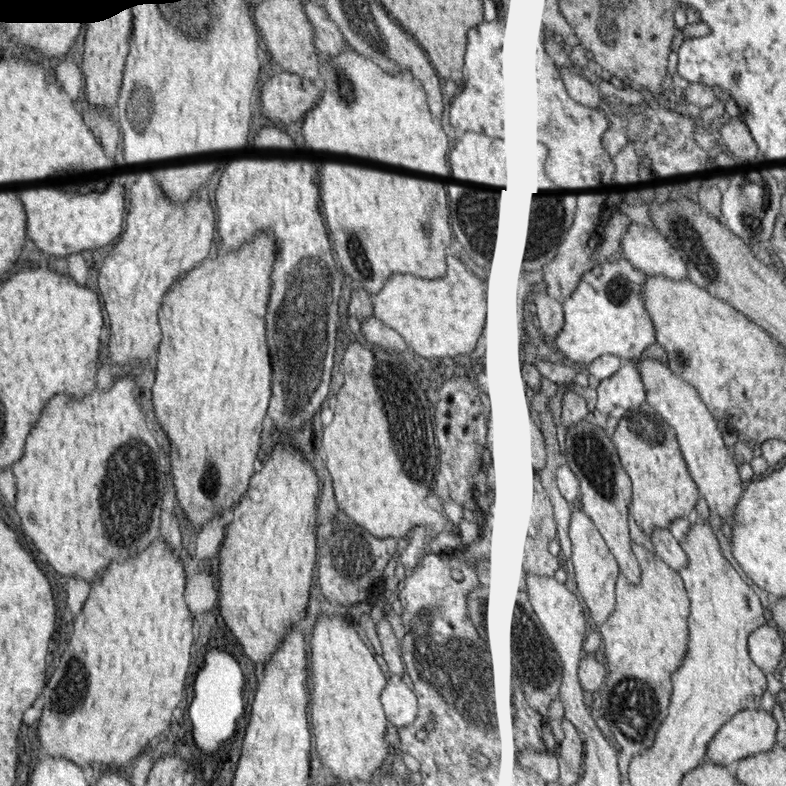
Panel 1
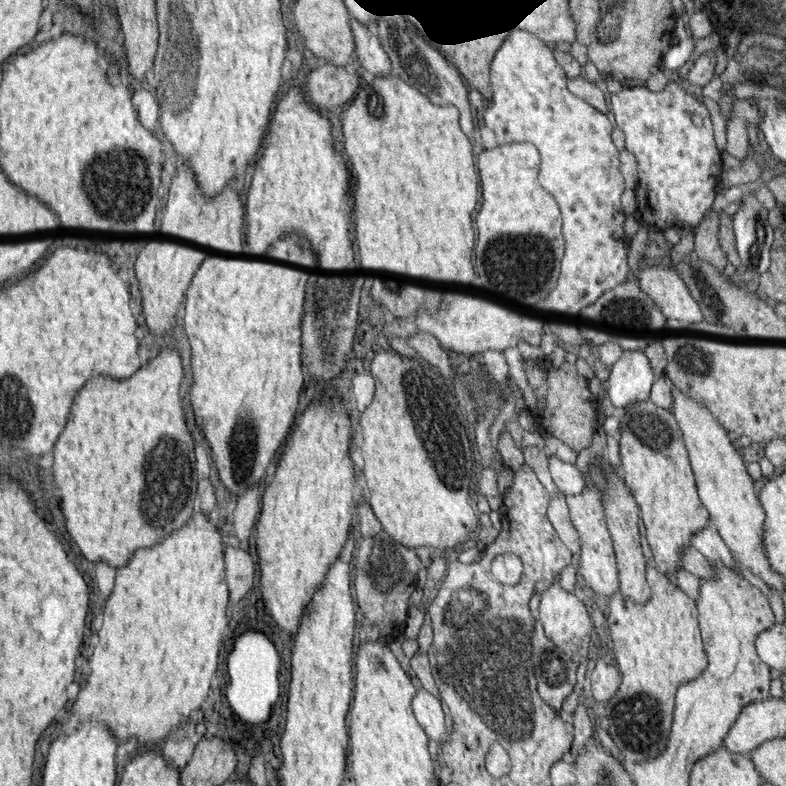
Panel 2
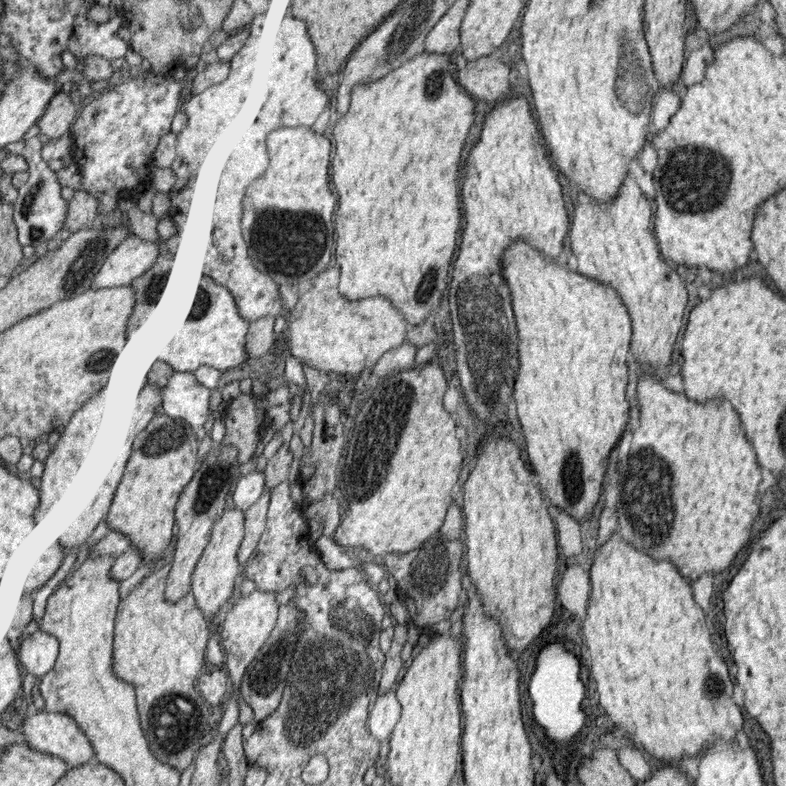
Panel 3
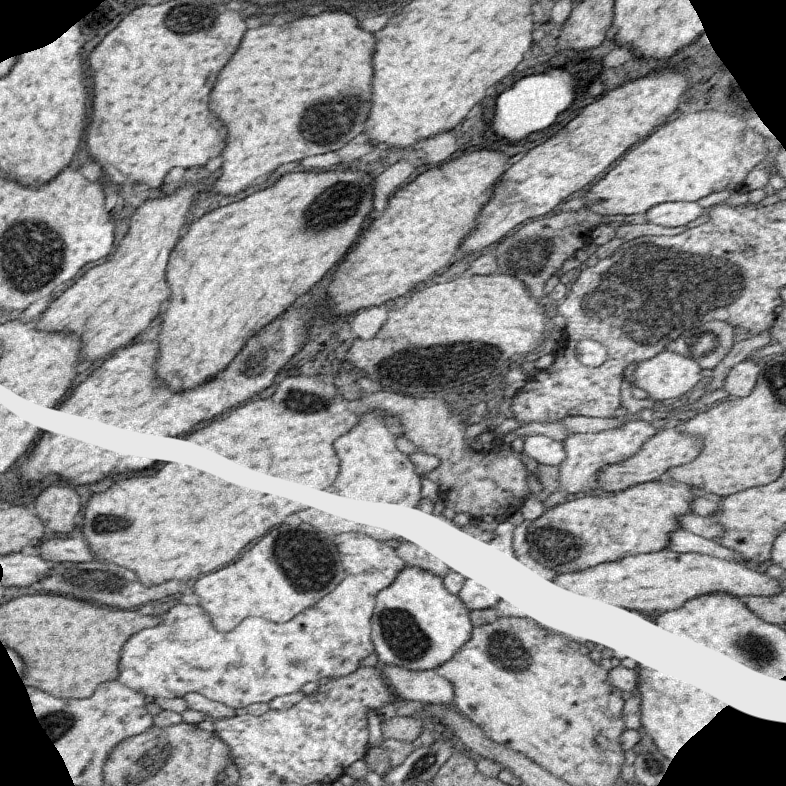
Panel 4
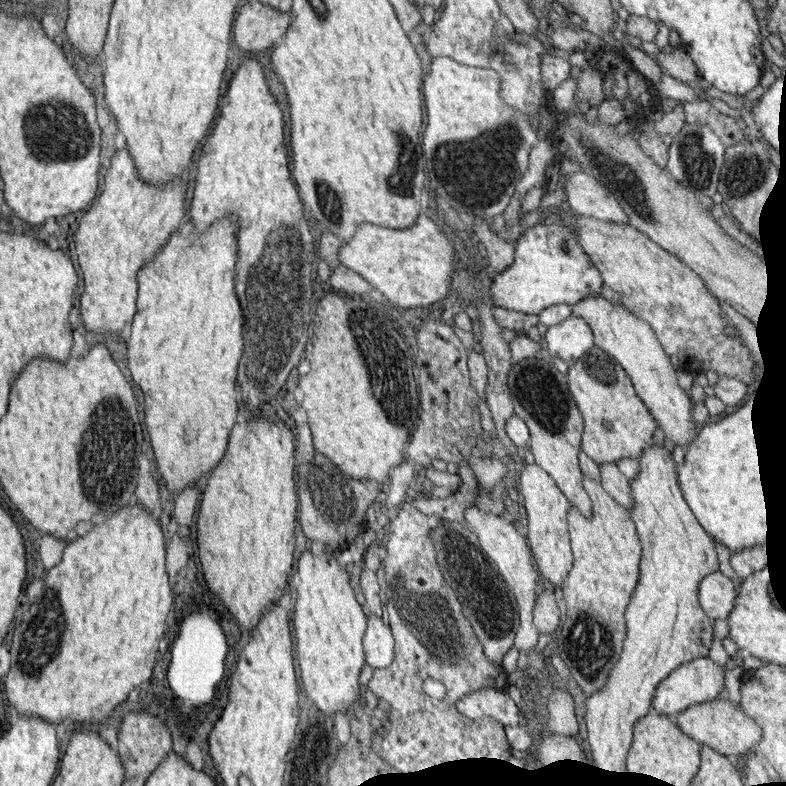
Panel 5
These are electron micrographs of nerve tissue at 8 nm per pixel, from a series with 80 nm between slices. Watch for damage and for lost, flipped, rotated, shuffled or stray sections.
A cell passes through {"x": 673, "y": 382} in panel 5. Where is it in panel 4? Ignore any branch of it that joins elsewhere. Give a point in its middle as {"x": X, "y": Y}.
{"x": 667, "y": 580}

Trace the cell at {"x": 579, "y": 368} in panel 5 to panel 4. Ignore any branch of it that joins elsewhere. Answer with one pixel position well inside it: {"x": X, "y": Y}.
{"x": 582, "y": 533}

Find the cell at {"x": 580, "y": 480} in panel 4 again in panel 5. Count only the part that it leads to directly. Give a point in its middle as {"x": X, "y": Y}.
{"x": 548, "y": 508}

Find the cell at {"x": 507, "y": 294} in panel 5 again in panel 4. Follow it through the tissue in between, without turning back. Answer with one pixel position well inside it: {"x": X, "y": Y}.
{"x": 418, "y": 623}

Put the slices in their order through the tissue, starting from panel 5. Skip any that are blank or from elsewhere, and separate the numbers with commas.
5, 1, 3, 2, 4

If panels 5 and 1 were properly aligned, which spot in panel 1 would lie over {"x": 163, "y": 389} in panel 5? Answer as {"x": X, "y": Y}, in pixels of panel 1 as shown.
{"x": 186, "y": 439}

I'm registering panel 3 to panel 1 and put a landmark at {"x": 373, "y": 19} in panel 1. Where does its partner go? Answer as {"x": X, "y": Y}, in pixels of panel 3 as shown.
{"x": 407, "y": 12}

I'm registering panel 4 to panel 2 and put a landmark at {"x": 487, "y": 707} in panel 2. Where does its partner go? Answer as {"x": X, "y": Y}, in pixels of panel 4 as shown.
{"x": 698, "y": 266}

